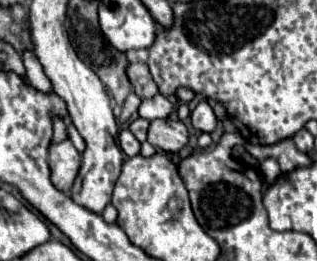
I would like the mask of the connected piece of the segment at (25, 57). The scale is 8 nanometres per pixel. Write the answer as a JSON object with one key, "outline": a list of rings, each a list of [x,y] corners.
{"outline":[[[24,51],[22,53],[22,61],[24,61],[24,67],[26,67],[26,77],[30,81],[30,85],[42,93],[50,93],[52,91],[52,83],[50,79],[44,75],[44,69],[40,65],[40,61],[34,57],[32,51]]]}

